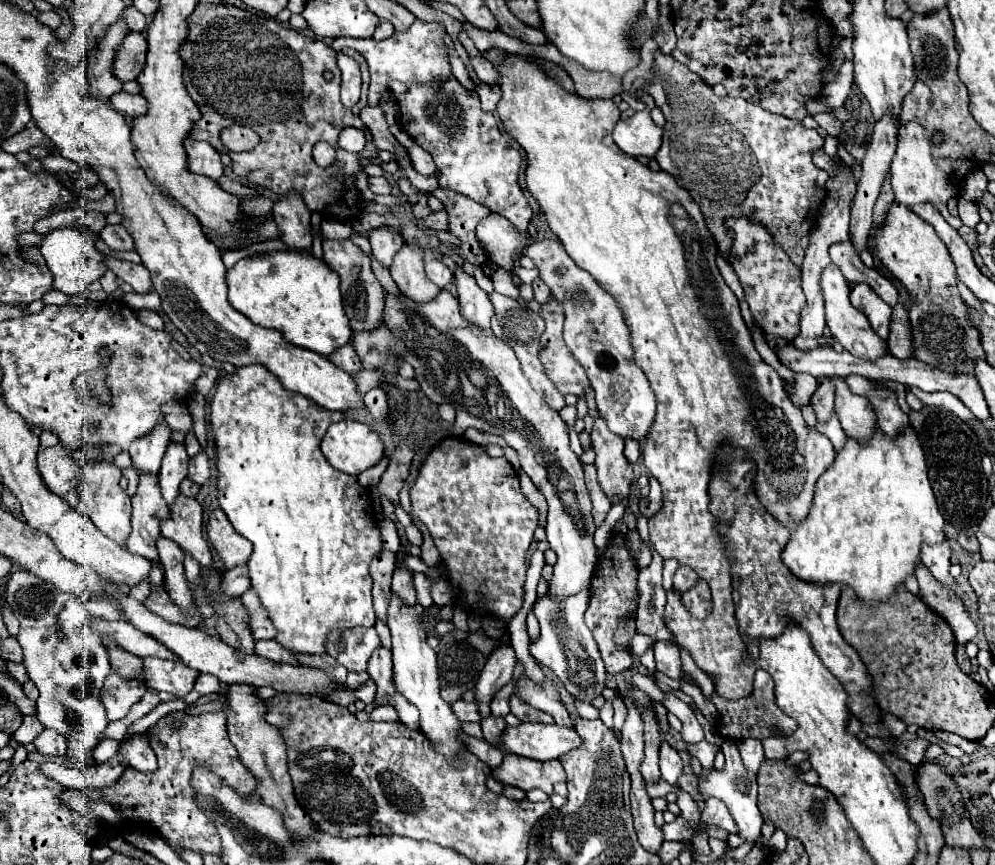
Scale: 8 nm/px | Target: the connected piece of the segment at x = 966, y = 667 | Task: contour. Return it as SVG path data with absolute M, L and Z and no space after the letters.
M962 644L956 646L956 660L958 660L958 666L960 666L960 670L962 670L964 674L972 674L972 664L970 664L970 658L968 658L968 654L964 652L964 646L962 646Z

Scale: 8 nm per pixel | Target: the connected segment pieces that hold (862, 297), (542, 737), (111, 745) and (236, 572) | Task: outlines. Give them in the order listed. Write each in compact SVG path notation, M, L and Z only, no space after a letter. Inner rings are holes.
M856 284L850 292L850 302L852 302L852 306L856 306L858 310L862 310L866 314L866 318L870 320L870 326L886 342L892 308L868 284Z
M520 724L516 728L506 730L506 738L502 738L502 748L526 756L532 760L556 760L570 750L582 746L582 738L574 728L558 726L558 724Z
M106 738L106 740L102 740L98 744L98 750L96 750L96 756L94 758L98 758L98 762L106 762L114 754L118 754L118 740L108 740Z
M238 566L234 570L228 570L222 578L220 590L224 596L242 596L250 588L250 578L246 566Z

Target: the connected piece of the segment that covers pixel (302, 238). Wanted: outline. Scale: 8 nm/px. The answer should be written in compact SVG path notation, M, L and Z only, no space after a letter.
M288 194L274 204L272 218L278 224L280 240L292 250L310 250L312 248L312 230L310 230L310 210L298 194Z

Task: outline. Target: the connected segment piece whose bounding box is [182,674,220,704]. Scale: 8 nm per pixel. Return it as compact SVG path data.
M200 674L198 680L196 680L196 684L194 684L194 688L192 688L192 692L188 692L182 700L184 700L186 704L194 704L194 702L198 702L198 700L204 698L204 696L216 694L218 690L220 690L218 678L214 678L212 674Z

